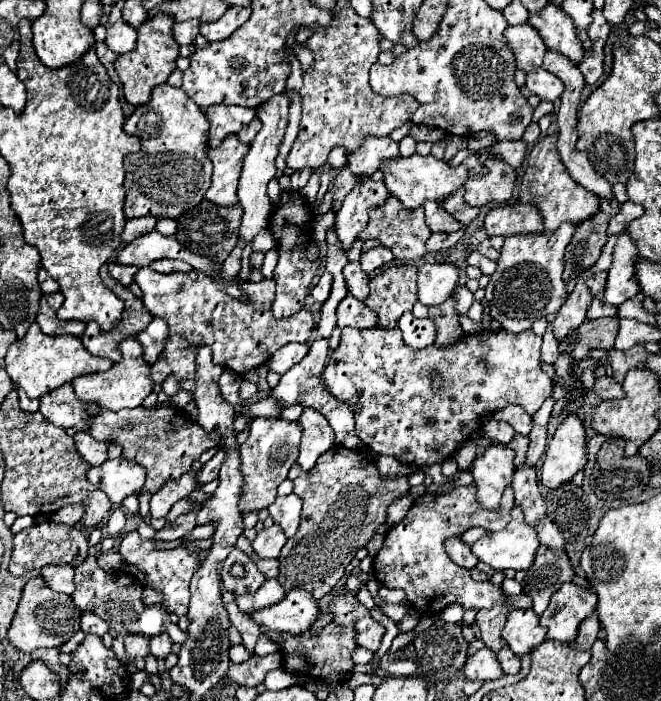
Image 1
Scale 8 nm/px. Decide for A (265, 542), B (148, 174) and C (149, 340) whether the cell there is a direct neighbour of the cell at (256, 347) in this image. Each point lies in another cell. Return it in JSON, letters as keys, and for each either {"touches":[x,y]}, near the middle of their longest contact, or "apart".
{"A":"apart","B":"apart","C":{"touches":[165,339]}}

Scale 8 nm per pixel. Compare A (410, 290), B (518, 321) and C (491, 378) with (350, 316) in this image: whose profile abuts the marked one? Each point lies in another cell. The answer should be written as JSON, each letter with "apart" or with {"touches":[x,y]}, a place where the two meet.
{"A":{"touches":[372,311]},"B":"apart","C":{"touches":[358,328]}}

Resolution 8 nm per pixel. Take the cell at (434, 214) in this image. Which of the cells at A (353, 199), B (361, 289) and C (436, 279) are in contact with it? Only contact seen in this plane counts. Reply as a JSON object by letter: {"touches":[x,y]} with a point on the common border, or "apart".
{"A":"apart","B":"apart","C":"apart"}

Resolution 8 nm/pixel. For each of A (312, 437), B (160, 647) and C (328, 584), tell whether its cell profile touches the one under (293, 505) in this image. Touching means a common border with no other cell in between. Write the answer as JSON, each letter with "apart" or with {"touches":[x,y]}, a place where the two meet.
{"A":"apart","B":"apart","C":{"touches":[300,513]}}

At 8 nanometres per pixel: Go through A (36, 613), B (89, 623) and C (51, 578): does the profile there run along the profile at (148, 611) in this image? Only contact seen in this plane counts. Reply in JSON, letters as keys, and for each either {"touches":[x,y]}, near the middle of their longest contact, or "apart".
{"A":{"touches":[74,604]},"B":{"touches":[99,618]},"C":{"touches":[73,579]}}

